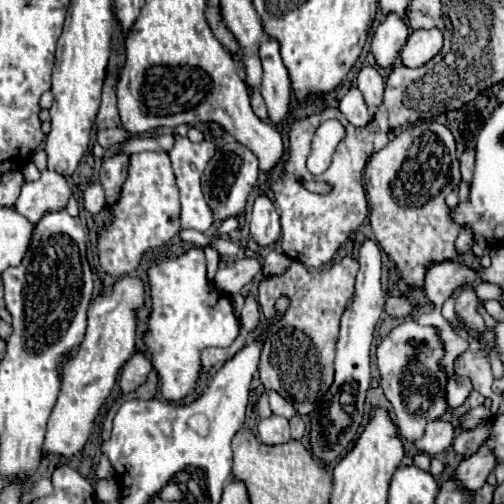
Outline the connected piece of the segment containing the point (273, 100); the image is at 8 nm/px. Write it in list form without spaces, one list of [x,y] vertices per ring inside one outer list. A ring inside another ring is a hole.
[[[266,40],[260,46],[260,60],[264,72],[260,94],[266,102],[270,122],[280,124],[288,116],[288,108],[290,108],[290,80],[286,66],[282,64],[276,40]]]

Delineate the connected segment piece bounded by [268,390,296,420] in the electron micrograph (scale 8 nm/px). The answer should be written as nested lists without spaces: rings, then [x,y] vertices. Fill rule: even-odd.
[[[270,390],[270,392],[268,392],[268,396],[270,396],[270,408],[272,408],[272,412],[274,412],[274,414],[284,416],[284,418],[288,418],[288,420],[296,414],[294,406],[292,406],[290,402],[286,402],[278,392]]]

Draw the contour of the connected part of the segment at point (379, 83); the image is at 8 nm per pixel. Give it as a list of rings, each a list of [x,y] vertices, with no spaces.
[[[364,66],[358,74],[358,88],[364,94],[364,100],[370,108],[378,106],[382,102],[382,92],[384,92],[384,78],[374,66]]]

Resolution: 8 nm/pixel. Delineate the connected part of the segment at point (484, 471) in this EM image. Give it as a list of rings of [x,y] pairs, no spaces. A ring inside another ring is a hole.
[[[484,442],[476,450],[476,454],[466,458],[453,450],[450,451],[453,455],[445,457],[447,467],[444,472],[451,472],[452,477],[462,480],[462,484],[468,490],[476,492],[486,482],[488,474],[494,472],[494,468],[496,468],[496,458],[492,458],[492,454],[488,454],[488,446],[484,446]]]

